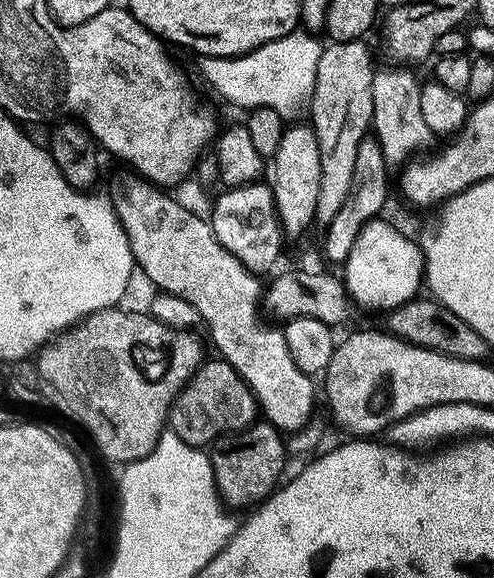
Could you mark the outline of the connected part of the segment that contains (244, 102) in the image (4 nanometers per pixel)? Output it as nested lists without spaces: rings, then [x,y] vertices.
[[[297,32],[286,36],[282,40],[268,42],[248,54],[241,54],[239,58],[204,58],[204,78],[225,98],[236,106],[241,106],[244,112],[258,109],[273,109],[284,118],[285,123],[296,124],[305,117],[314,100],[315,84],[318,79],[318,64],[323,56],[325,47],[312,32]]]

